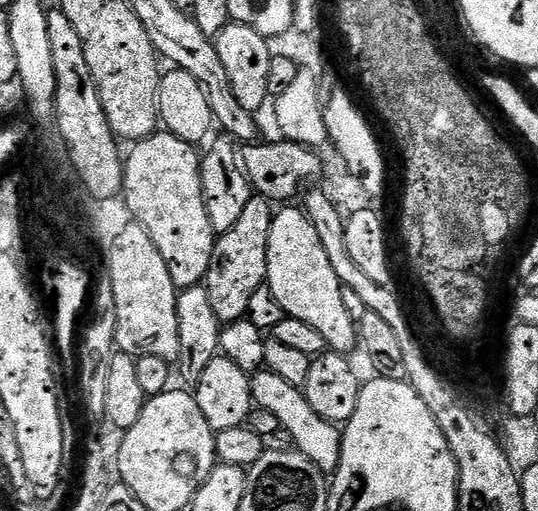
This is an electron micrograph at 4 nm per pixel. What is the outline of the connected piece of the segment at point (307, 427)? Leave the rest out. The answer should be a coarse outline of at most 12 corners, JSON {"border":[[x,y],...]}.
{"border":[[261,369],[252,400],[319,470],[335,471],[342,430],[303,389]]}

